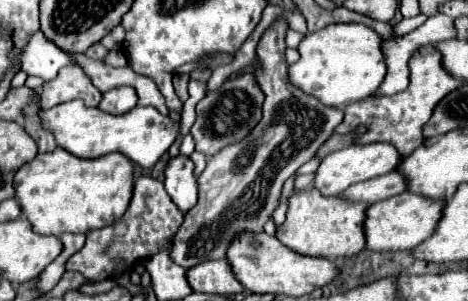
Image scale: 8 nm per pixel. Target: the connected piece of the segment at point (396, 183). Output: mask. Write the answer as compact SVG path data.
M391 171L383 177L375 177L371 181L359 183L359 185L351 185L345 193L341 193L343 197L351 199L351 201L363 201L363 203L377 203L383 199L389 199L393 195L399 195L407 191L407 179L403 173L399 171Z

